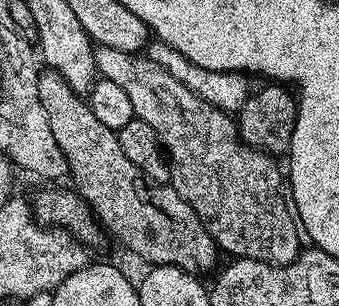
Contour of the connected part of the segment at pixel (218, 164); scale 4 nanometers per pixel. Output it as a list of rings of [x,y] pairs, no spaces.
[[[99,46],[94,52],[94,66],[101,78],[116,81],[116,85],[124,89],[125,95],[132,101],[135,116],[155,130],[169,159],[169,182],[180,193],[180,197],[184,197],[184,201],[196,209],[196,217],[200,217],[214,242],[225,254],[227,251],[230,257],[255,259],[261,263],[272,263],[276,267],[287,267],[293,259],[298,258],[300,227],[288,206],[283,168],[281,171],[274,164],[277,163],[275,156],[258,151],[255,147],[247,147],[242,142],[233,114],[206,103],[145,54]]]

